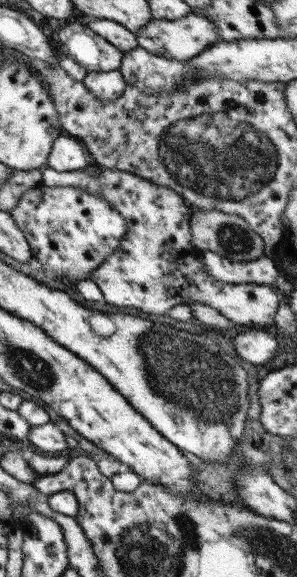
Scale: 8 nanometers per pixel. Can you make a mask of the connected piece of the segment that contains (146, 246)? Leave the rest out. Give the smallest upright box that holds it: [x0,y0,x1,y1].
[40,168,280,327]

